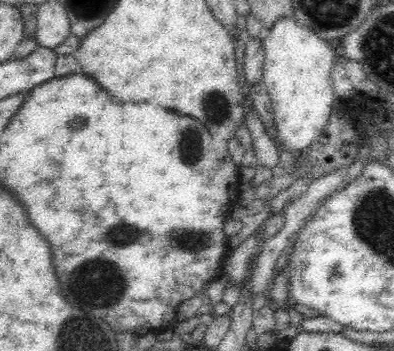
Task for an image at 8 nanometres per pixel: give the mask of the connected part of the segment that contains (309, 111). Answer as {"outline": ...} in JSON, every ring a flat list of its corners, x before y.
{"outline":[[291,18,275,21,266,39,262,41,262,48,264,48,263,83,271,98,275,137,286,152,299,154,317,141,318,136,324,133,326,125,330,122,329,118,332,117,334,99,336,99,331,71,341,54,336,54,333,44,320,39,313,30,294,22]]}

